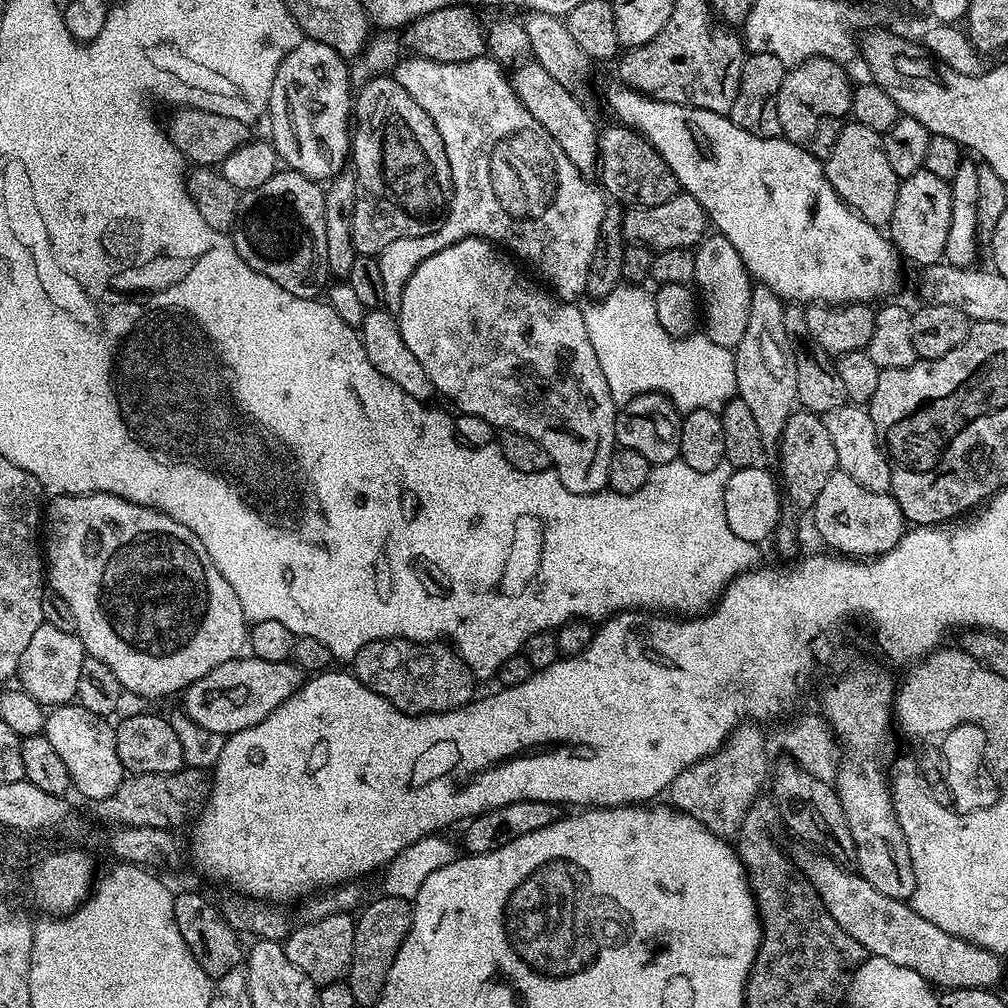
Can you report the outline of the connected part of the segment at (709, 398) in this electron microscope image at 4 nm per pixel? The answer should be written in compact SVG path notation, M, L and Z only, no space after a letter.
M624 282L619 288L610 290L610 294L593 299L592 305L583 309L586 334L590 334L590 346L594 346L594 354L598 354L598 366L602 366L602 375L606 378L606 386L610 386L613 400L623 406L635 396L659 392L668 397L677 410L723 408L736 396L736 358L733 349L715 345L704 334L683 338L666 334L666 330L662 330L662 322L658 322L658 310L654 310L656 297L646 289Z

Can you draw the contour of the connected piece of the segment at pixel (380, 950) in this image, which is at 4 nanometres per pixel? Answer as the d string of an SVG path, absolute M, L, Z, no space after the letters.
M385 894L378 896L373 904L365 903L359 913L361 916L355 917L354 958L350 962L346 983L360 1006L375 1005L382 994L382 986L386 986L386 974L390 974L390 966L394 966L394 958L410 930L412 921L412 904L409 901Z

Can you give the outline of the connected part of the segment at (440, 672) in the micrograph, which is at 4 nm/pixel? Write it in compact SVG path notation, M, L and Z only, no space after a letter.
M403 638L371 640L358 650L350 668L362 686L374 690L374 694L386 698L395 708L411 716L449 712L472 703L477 695L478 681L468 669L468 663L457 654L455 647L444 642L417 642Z

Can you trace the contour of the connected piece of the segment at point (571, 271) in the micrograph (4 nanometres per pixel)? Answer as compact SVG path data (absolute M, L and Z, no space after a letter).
M417 55L408 59L412 60L401 59L397 63L394 78L402 90L406 90L406 94L410 94L426 114L430 114L442 138L442 146L450 162L452 201L448 203L448 215L438 230L425 236L398 238L398 242L390 242L390 246L376 257L378 271L382 273L384 304L389 309L399 309L402 290L406 282L410 282L410 274L414 274L430 254L438 254L438 250L446 250L446 246L454 246L454 242L462 242L471 236L493 241L507 249L517 261L525 260L546 283L553 284L548 286L554 289L559 299L579 301L579 296L585 295L590 258L594 258L594 246L600 237L605 193L578 171L574 162L566 158L562 146L542 130L538 118L522 106L512 89L511 79L500 73L502 68L497 61L487 55L465 64L436 64Z

